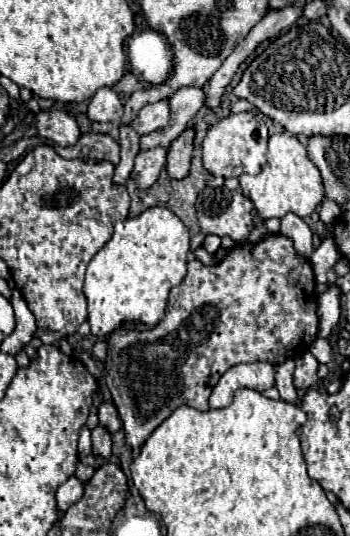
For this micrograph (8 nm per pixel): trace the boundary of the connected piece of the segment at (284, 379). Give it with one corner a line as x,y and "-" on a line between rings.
287,359
275,367
275,387
281,395
281,399
287,403
297,401
297,389
293,385
293,369
295,369
293,359

